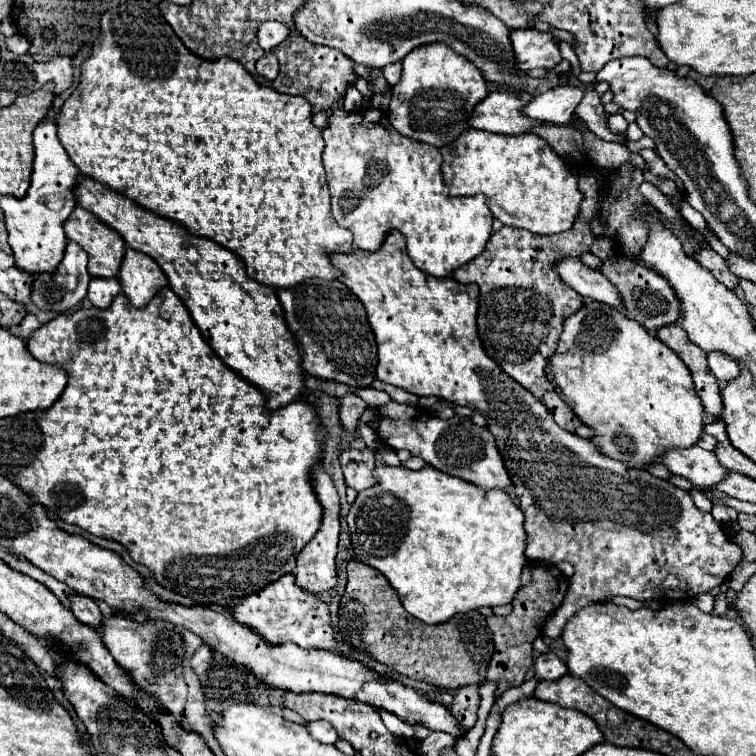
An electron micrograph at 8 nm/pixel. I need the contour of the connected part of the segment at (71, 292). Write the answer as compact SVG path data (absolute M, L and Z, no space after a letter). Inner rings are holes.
M68 242L64 258L58 264L58 268L54 272L42 272L34 276L32 294L30 294L32 304L38 306L40 310L54 310L54 312L70 312L72 308L76 308L86 298L88 282L92 278L86 266L88 266L88 254L78 244Z

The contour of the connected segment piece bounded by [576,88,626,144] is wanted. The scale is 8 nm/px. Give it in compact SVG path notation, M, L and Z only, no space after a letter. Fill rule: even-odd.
M588 88L586 94L584 94L584 98L582 98L582 102L580 102L578 108L576 108L576 114L588 124L588 128L590 128L598 138L608 140L608 142L620 142L620 144L624 144L624 142L626 142L624 136L620 136L620 134L616 134L616 132L612 132L612 130L608 128L608 118L606 118L606 114L604 114L604 106L602 106L600 102L602 102L602 100L600 100L600 96L596 94L596 90Z

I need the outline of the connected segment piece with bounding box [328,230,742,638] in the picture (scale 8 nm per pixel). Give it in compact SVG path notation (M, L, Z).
M398 230L388 232L376 252L328 252L328 258L342 272L338 280L344 282L366 308L378 346L378 380L416 396L438 396L460 406L470 406L486 416L488 430L496 436L500 452L504 452L504 462L508 462L508 474L520 498L520 508L526 512L528 560L548 564L566 560L574 566L564 602L544 624L546 636L560 638L566 622L578 610L586 608L588 602L610 602L614 596L670 602L692 600L698 592L710 592L730 578L742 560L742 550L722 528L722 522L714 520L710 512L696 508L688 490L676 488L644 468L628 468L622 460L602 454L590 438L562 430L552 416L548 416L548 410L538 398L516 384L486 356L476 332L476 284L464 286L452 278L436 278L418 270L404 252L404 238Z

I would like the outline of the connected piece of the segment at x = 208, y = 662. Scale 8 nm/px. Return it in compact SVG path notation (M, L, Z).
M204 644L194 656L192 656L192 666L194 666L194 672L196 674L204 674L206 670L210 670L214 664L214 654L212 650Z

